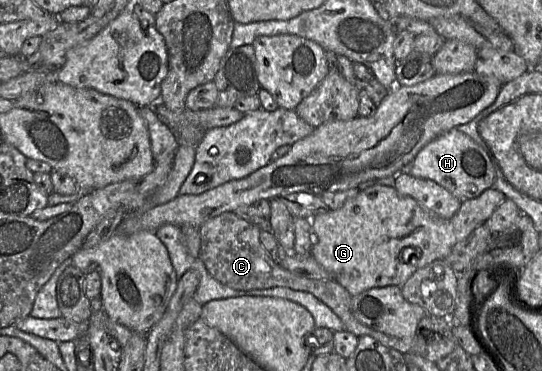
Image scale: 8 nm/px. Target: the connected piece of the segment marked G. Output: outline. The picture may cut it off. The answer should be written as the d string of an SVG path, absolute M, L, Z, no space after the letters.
M373 185L359 191L339 209L315 215L311 219L311 255L352 297L371 288L401 287L417 270L435 260L445 260L453 247L484 224L505 199L501 191L488 188L478 197L461 202L453 217L440 219L428 213L413 198L399 194L394 187Z

